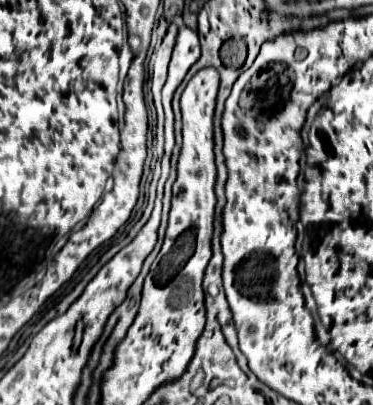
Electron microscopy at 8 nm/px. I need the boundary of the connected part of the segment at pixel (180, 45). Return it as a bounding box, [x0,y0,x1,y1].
[162,27,200,141]

